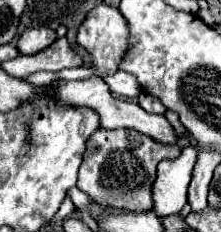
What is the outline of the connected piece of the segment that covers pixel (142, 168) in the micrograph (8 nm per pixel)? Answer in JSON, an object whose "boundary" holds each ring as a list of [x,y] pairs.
{"boundary":[[[97,129],[87,141],[87,151],[79,167],[77,187],[101,207],[115,207],[125,211],[151,211],[151,187],[155,181],[157,163],[179,155],[181,149],[177,145],[151,141],[151,137],[145,137],[143,133],[137,133],[133,129]]]}

